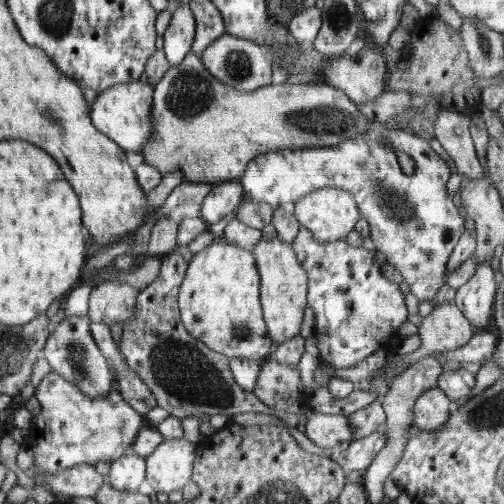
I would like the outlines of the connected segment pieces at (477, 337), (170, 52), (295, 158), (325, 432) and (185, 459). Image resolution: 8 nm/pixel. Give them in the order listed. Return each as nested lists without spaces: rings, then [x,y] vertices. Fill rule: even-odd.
[[[486,330],[475,332],[464,346],[446,352],[446,360],[482,364],[492,357],[492,352],[496,349],[499,341],[500,338],[492,332]]]
[[[182,3],[172,10],[170,23],[164,33],[164,45],[166,58],[170,66],[178,65],[191,51],[196,32],[196,19],[190,10],[189,3]]]
[[[375,123],[363,134],[330,148],[282,149],[258,156],[247,165],[245,174],[238,181],[244,188],[245,200],[252,199],[273,207],[280,204],[293,207],[306,194],[325,187],[340,188],[348,192],[355,198],[361,218],[368,221],[371,239],[376,244],[375,252],[381,252],[386,261],[401,272],[403,280],[410,285],[411,292],[418,300],[434,303],[434,295],[442,285],[447,284],[445,271],[449,257],[465,231],[465,219],[458,211],[453,198],[448,195],[447,182],[450,175],[448,162],[436,154],[428,142],[408,131],[388,130],[383,124]],[[381,137],[385,137],[398,152],[406,153],[414,161],[414,174],[404,174],[396,152],[385,148],[381,144]]]
[[[309,412],[304,434],[320,448],[337,450],[341,442],[351,442],[354,439],[352,427],[346,415],[320,414]]]
[[[164,439],[145,458],[145,480],[154,492],[182,489],[190,482],[197,445],[184,439]]]

